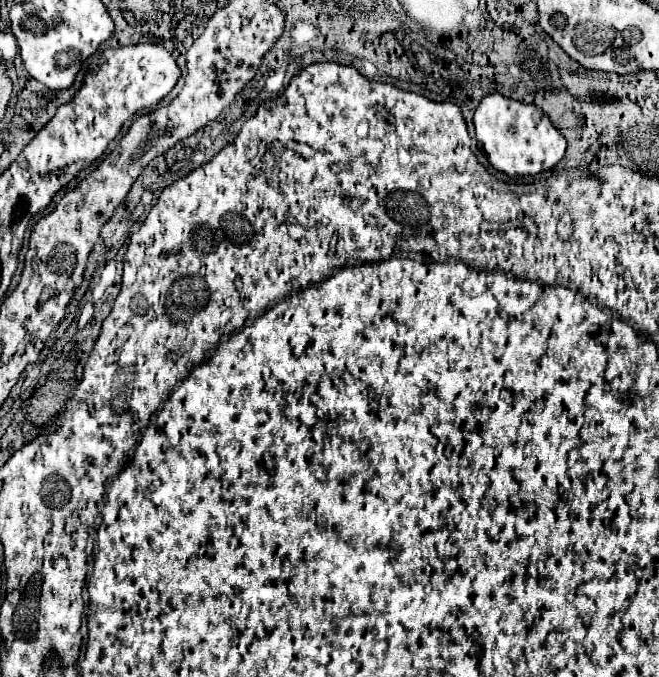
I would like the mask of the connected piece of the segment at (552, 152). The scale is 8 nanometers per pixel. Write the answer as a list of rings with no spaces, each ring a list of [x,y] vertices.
[[[499,93],[485,97],[473,115],[475,137],[487,153],[489,163],[509,177],[533,177],[555,167],[565,155],[567,141],[553,127],[549,117],[535,105],[507,99]]]

